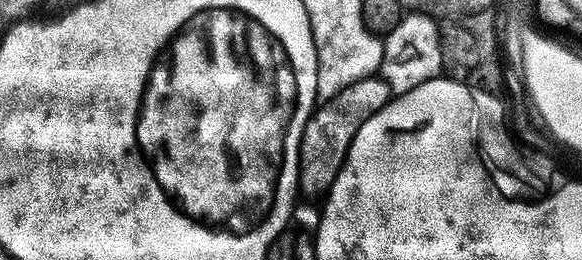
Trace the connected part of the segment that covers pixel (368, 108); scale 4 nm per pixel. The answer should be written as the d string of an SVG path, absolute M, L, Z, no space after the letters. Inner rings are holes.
M383 78L362 79L349 85L349 89L341 89L337 97L320 102L320 107L311 116L306 116L299 150L299 191L307 194L308 200L319 201L326 196L333 181L337 181L337 173L341 173L349 145L353 145L353 137L357 137L357 129L361 129L361 125L365 125L392 97L391 87Z

